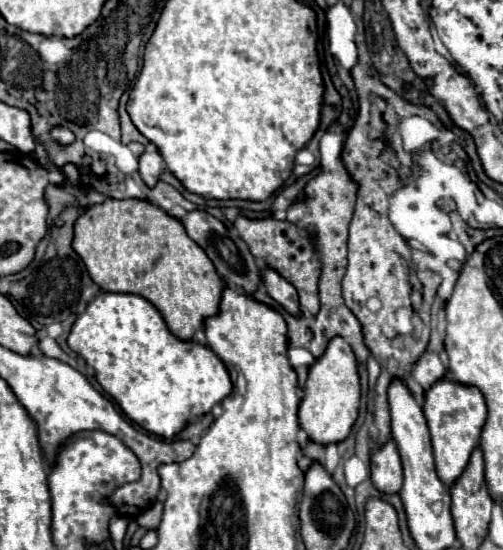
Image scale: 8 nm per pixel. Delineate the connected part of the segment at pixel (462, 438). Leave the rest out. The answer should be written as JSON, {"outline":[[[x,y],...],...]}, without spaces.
{"outline":[[[443,377],[435,381],[431,389],[425,393],[423,411],[425,411],[429,433],[431,433],[437,475],[445,485],[451,485],[463,473],[471,451],[479,445],[479,435],[487,419],[483,393],[477,387],[455,383],[453,379]]]}

